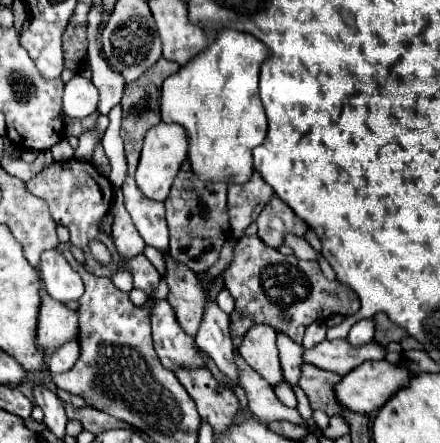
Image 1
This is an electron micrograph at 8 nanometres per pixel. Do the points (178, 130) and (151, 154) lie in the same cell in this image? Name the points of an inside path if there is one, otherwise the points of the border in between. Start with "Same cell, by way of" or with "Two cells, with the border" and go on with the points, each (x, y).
Same cell, by way of (168, 153)

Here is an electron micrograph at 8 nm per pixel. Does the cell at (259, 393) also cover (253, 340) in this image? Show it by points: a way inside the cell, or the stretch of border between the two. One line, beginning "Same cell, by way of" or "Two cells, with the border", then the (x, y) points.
Two cells, with the border (239, 356), (242, 356), (243, 360), (258, 375), (261, 375), (268, 383), (270, 383), (270, 385), (273, 386)

